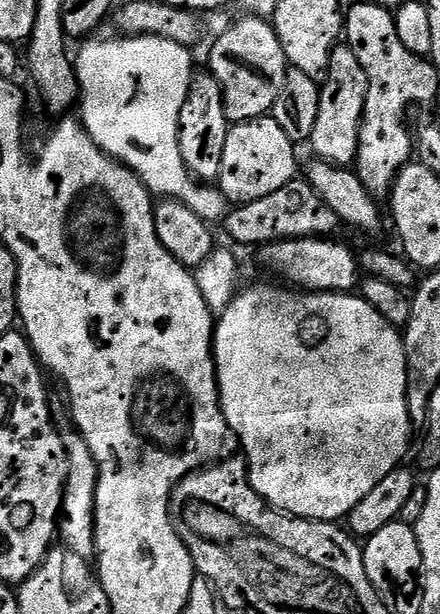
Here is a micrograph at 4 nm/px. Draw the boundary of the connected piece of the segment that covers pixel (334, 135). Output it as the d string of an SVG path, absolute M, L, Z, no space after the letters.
M337 43L329 55L329 63L320 85L318 119L314 119L314 131L310 146L317 158L330 165L348 167L355 162L357 145L360 142L360 124L364 118L368 80L358 55L347 43Z

